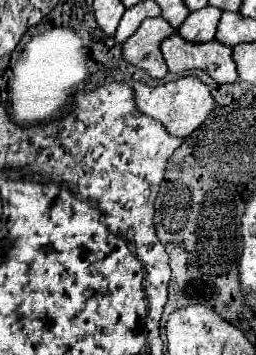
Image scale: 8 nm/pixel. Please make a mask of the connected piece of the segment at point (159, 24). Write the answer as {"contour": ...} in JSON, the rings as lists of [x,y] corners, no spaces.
{"contour":[[[161,17],[147,19],[141,23],[139,31],[121,43],[121,55],[127,63],[147,71],[153,79],[163,79],[167,75],[167,65],[159,51],[161,39],[173,35],[175,29],[169,27]]]}

